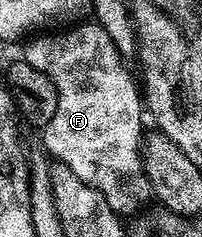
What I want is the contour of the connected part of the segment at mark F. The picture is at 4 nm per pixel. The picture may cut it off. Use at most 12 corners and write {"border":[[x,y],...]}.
{"border":[[86,20],[25,43],[51,159],[125,212],[151,193],[139,83]]}

